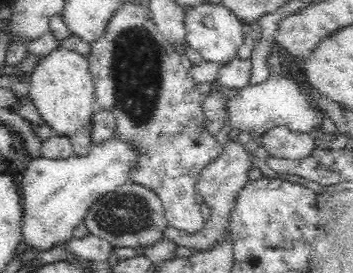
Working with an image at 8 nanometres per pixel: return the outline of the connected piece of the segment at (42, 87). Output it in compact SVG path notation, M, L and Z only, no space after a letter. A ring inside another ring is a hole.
M59 46L41 58L30 74L30 99L44 123L59 136L71 137L91 123L96 111L95 84L89 59L77 51Z

